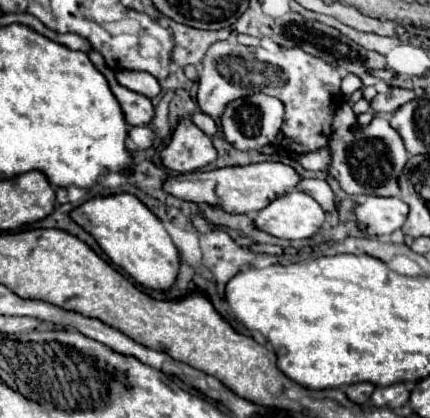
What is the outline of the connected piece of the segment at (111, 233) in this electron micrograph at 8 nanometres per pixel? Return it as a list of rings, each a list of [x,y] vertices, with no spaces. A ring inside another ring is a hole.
[[[134,195],[96,197],[72,211],[72,219],[96,237],[102,251],[146,289],[168,291],[178,277],[180,255],[160,219]]]

